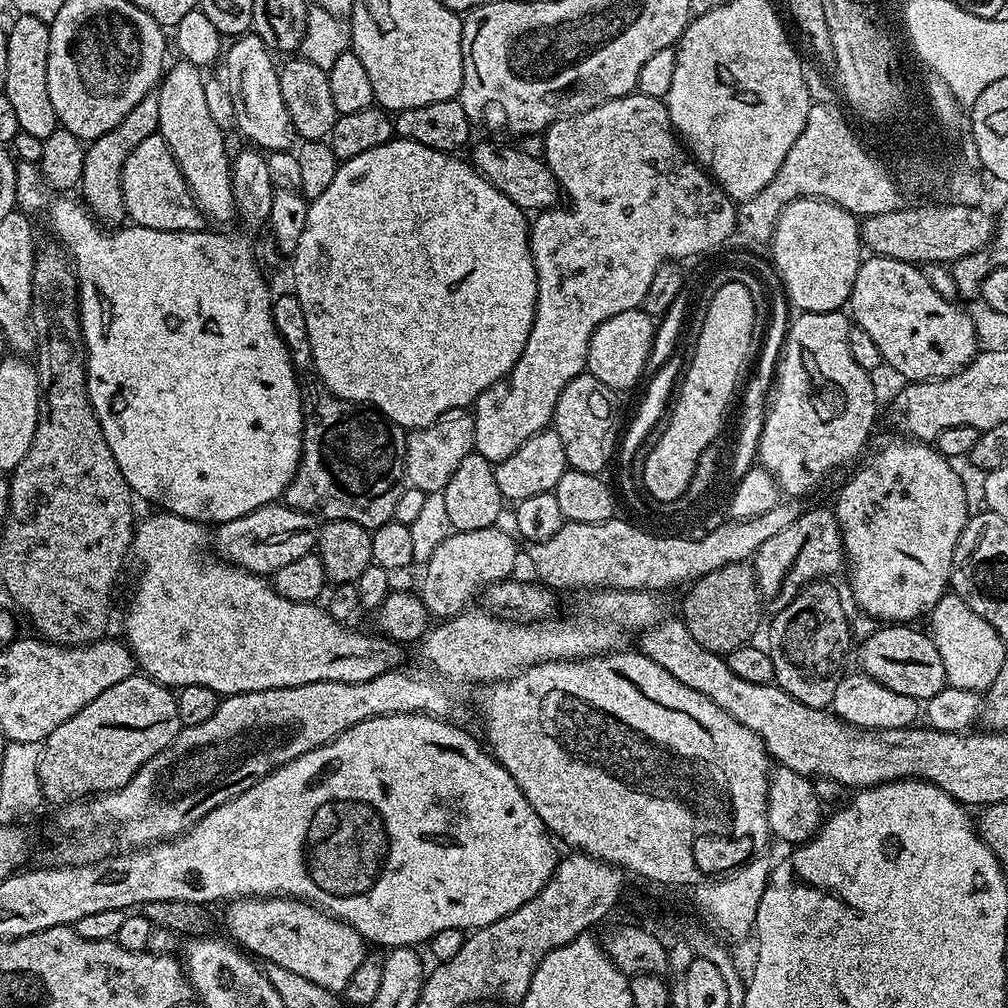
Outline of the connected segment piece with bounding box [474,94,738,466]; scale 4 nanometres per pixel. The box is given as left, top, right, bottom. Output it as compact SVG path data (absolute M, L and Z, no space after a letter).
M633 94L617 100L608 100L605 104L594 106L585 112L579 112L573 116L554 121L543 133L543 137L543 161L554 174L563 199L565 201L568 199L569 208L557 206L543 209L537 215L540 217L531 221L528 241L538 278L534 326L530 330L530 338L526 338L526 346L522 350L516 365L502 379L494 382L494 386L487 388L477 398L474 405L474 442L476 443L474 450L482 458L489 460L493 466L501 464L506 458L510 458L510 454L514 454L514 450L518 450L518 446L522 446L522 442L526 442L526 438L534 438L534 434L544 431L551 425L552 415L558 402L558 394L562 394L562 390L566 390L566 386L575 376L581 375L585 371L588 363L590 338L594 334L594 330L598 326L602 326L602 322L606 322L606 318L614 318L614 314L622 314L622 310L634 310L641 307L647 298L650 284L654 282L654 276L666 261L683 262L682 260L686 259L687 256L700 256L703 252L708 252L711 248L726 243L731 238L732 232L734 236L737 231L737 205L732 197L726 195L723 188L686 151L685 145L678 139L677 133L672 127L668 105L663 99Z

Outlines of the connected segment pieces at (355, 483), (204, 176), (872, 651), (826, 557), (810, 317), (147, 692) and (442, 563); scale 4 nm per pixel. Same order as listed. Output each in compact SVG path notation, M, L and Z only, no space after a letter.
M295 294L277 295L272 302L272 317L278 334L286 342L288 353L292 356L292 365L296 371L296 381L300 384L300 401L304 411L304 445L300 451L300 465L296 477L284 491L283 503L289 508L297 508L299 512L316 513L321 517L324 515L325 521L356 522L358 526L369 530L375 530L392 522L397 515L396 507L400 504L400 491L406 488L404 455L408 432L371 406L338 398L320 381L312 361L310 334L306 334L306 314L302 310L302 302L298 302Z
M186 59L177 61L173 68L171 65L163 73L158 85L158 135L168 144L201 212L209 221L217 220L220 223L217 225L224 226L236 212L236 199L232 196L230 151L224 145L224 132L219 122L212 117L208 92L200 77L201 69Z
M892 622L887 626L877 627L865 635L862 642L864 645L860 648L859 666L862 672L898 694L927 702L948 683L938 647L927 631L919 632L916 626L909 626L904 622Z
M831 507L801 511L800 517L790 522L786 530L774 534L774 538L766 538L754 557L757 586L761 597L768 602L779 598L784 584L795 589L805 582L832 578L845 564L844 543L840 537L835 511Z
M843 311L800 312L797 317L788 325L782 359L775 374L774 391L762 426L758 455L759 463L778 477L780 491L788 498L800 498L796 496L814 487L831 468L854 459L863 450L876 420L873 377L862 370L850 354L849 317Z
M137 674L126 678L126 682L118 682L118 686L110 686L110 690L102 690L90 706L82 706L74 718L66 718L66 722L62 722L62 726L44 741L40 754L40 789L44 800L63 806L126 786L126 782L130 782L150 758L174 742L181 727L176 692L149 676Z
M492 525L482 530L453 531L440 542L424 566L424 582L420 597L431 617L445 620L462 612L477 593L489 584L509 579L518 560L515 540L500 526Z

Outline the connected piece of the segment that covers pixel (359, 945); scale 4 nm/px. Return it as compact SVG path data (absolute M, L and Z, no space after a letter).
M277 895L267 898L241 898L231 901L227 908L227 935L243 951L253 957L261 956L256 958L282 966L299 977L318 983L326 990L343 993L346 982L350 982L350 977L354 975L354 970L362 966L366 942L360 937L358 930L334 916L329 916L307 900L293 900Z

